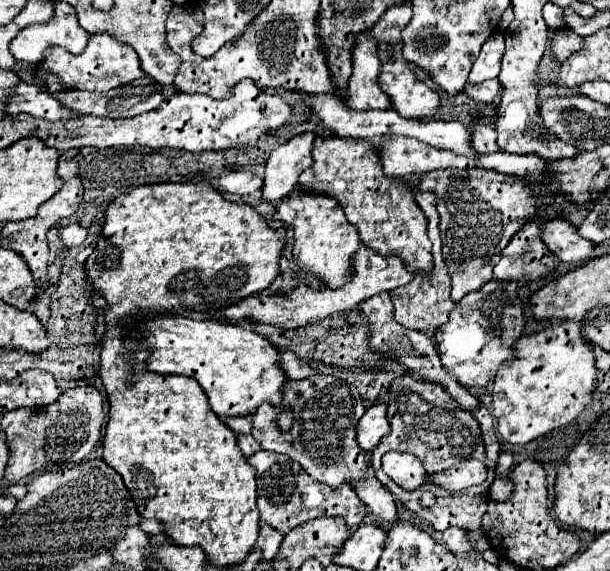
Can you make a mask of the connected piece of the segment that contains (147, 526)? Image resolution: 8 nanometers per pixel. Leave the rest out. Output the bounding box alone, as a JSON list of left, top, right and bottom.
[139,518,165,536]

